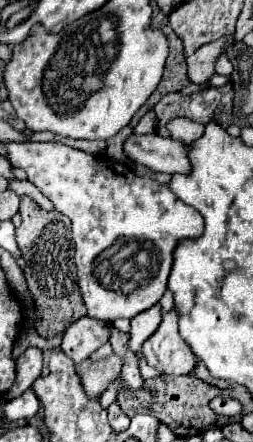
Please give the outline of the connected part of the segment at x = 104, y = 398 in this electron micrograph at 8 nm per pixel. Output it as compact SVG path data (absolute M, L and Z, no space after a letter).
M119 374L113 382L108 386L107 390L102 394L100 398L100 404L104 408L108 408L116 399L117 390L122 382L122 376Z

